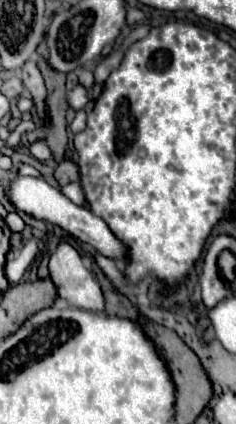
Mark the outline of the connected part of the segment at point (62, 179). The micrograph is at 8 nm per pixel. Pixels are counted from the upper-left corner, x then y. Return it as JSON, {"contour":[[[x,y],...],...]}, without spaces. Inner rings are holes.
{"contour":[[[59,162],[55,168],[55,180],[59,182],[59,186],[79,180],[79,172],[77,172],[75,162]]]}

